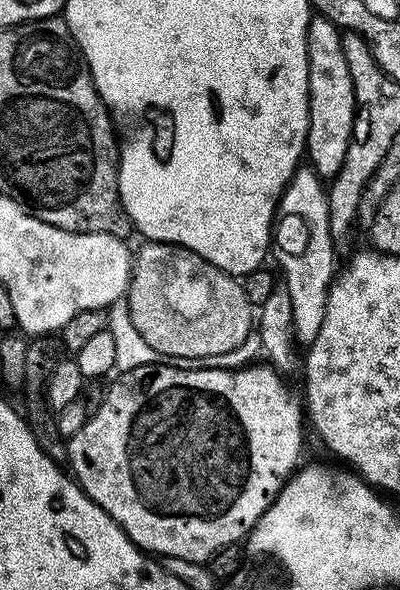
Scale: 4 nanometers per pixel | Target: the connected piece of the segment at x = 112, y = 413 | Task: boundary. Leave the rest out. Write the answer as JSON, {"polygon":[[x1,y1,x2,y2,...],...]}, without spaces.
{"polygon":[[150,361,135,365,129,371,120,372,117,380,109,387,105,400,90,414,89,419,67,443,67,463,72,478,111,518,127,533,127,537,146,553,157,557,179,557,186,561,204,564,217,551,240,544,252,531,253,526,263,517,263,513,273,504,273,498,281,491,289,476,298,470,297,458,301,455,302,406,293,400,289,387,282,376,272,366,239,367,235,371,227,369,200,369,195,372,173,369,169,365]]}

